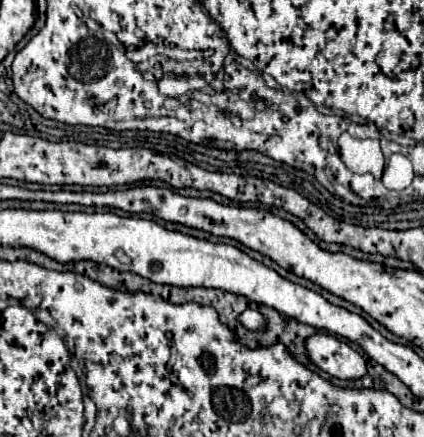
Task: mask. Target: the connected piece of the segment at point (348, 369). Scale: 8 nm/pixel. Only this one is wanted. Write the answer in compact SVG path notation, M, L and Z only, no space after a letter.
M323 332L307 338L307 356L317 368L339 380L359 380L367 374L367 364L359 352Z

